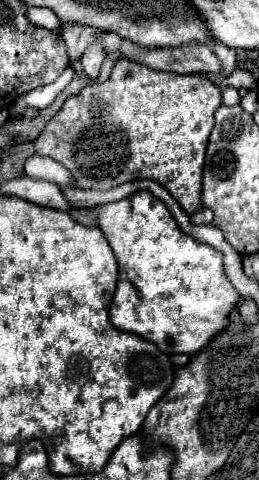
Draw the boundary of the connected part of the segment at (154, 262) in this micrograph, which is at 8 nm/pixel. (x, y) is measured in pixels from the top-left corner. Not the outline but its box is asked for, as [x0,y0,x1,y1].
[91,191,243,355]

